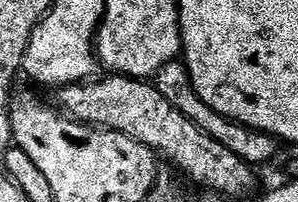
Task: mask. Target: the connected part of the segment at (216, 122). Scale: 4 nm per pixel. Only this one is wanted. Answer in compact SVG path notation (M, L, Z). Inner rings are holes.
M175 60L164 64L164 68L160 68L160 72L154 75L152 81L154 87L160 92L160 96L164 96L164 100L171 102L186 119L192 120L196 128L212 136L212 140L224 144L228 152L236 152L236 156L240 156L240 160L244 160L249 166L261 168L265 162L270 162L277 156L278 146L280 147L279 139L273 138L270 134L264 134L261 130L249 130L239 122L233 122L231 118L220 116L212 108L208 108L204 100L200 100L200 96L194 90L194 85L190 82L190 73L185 61Z

